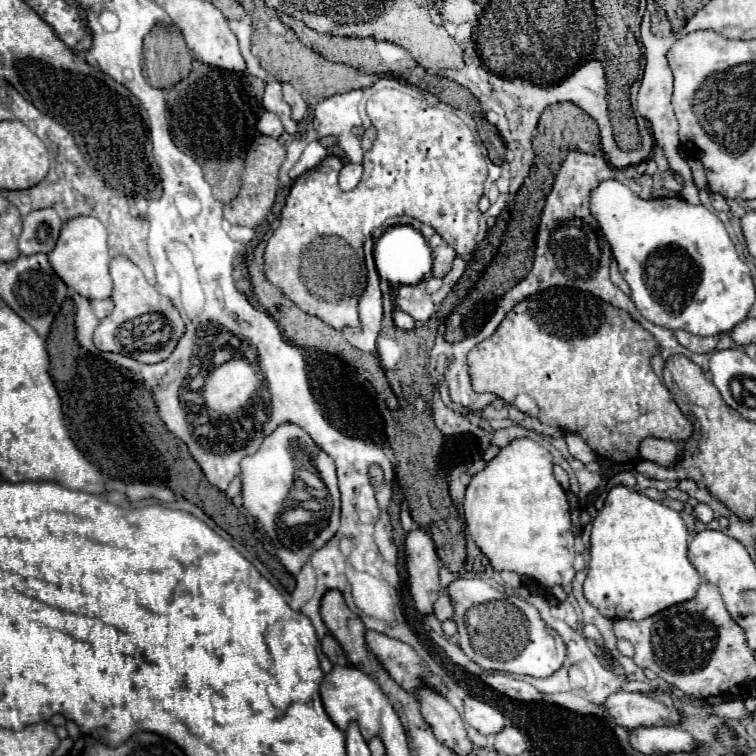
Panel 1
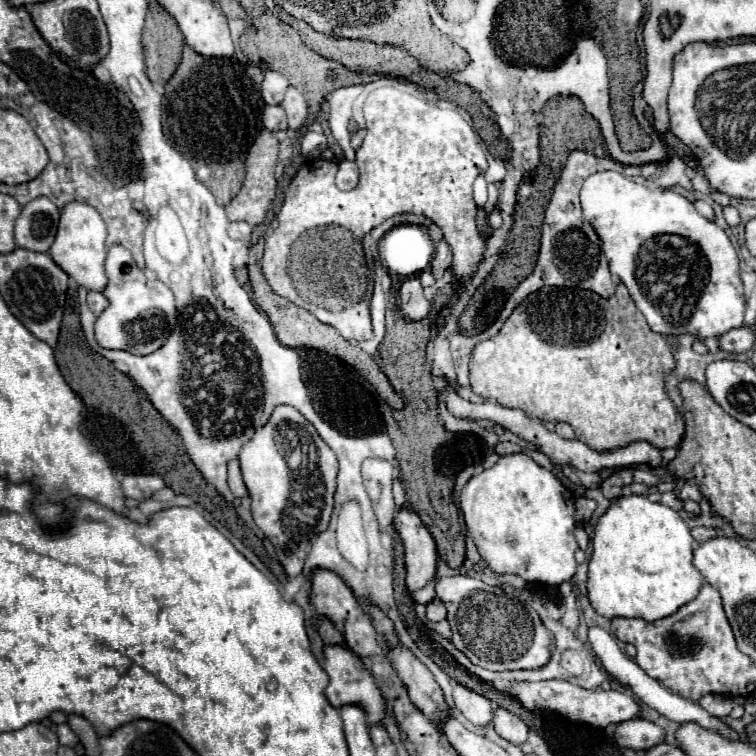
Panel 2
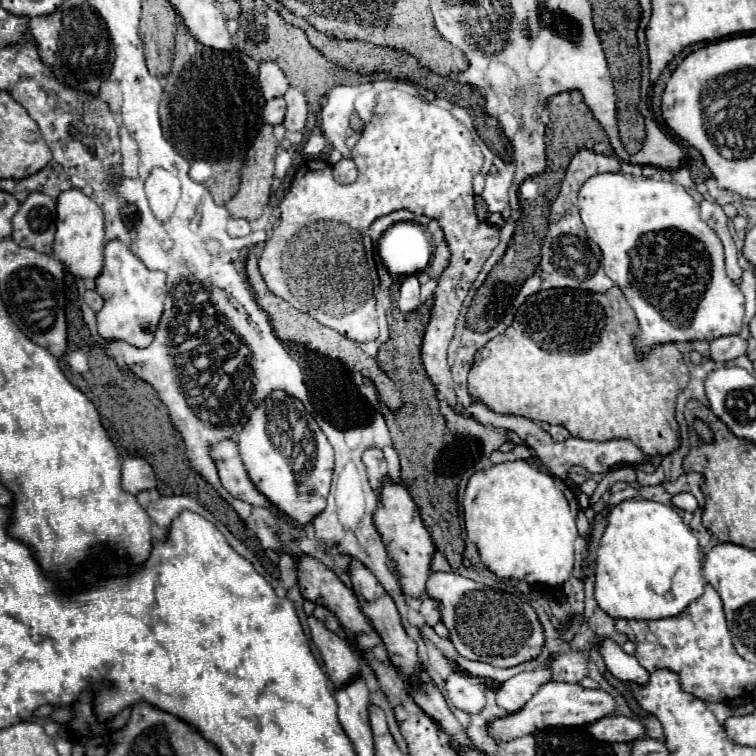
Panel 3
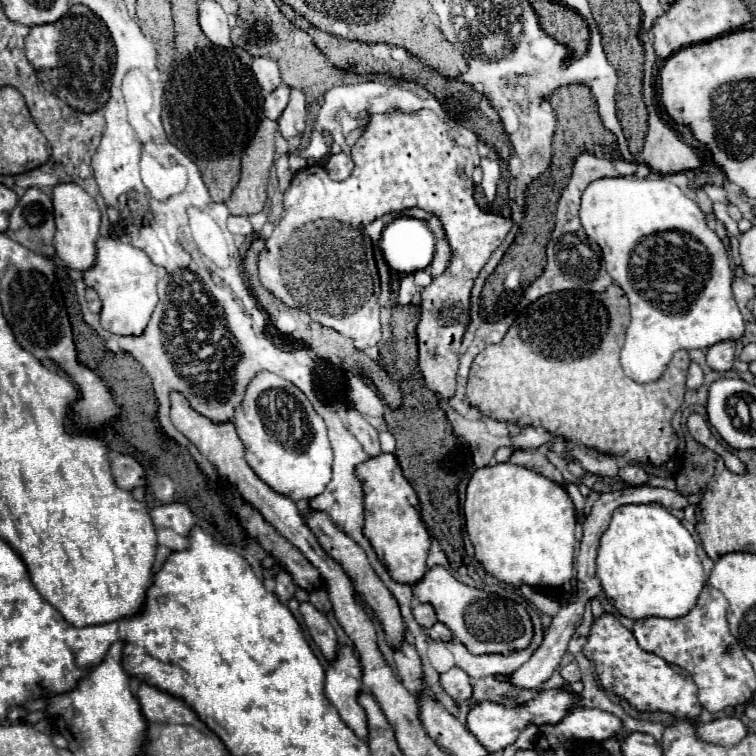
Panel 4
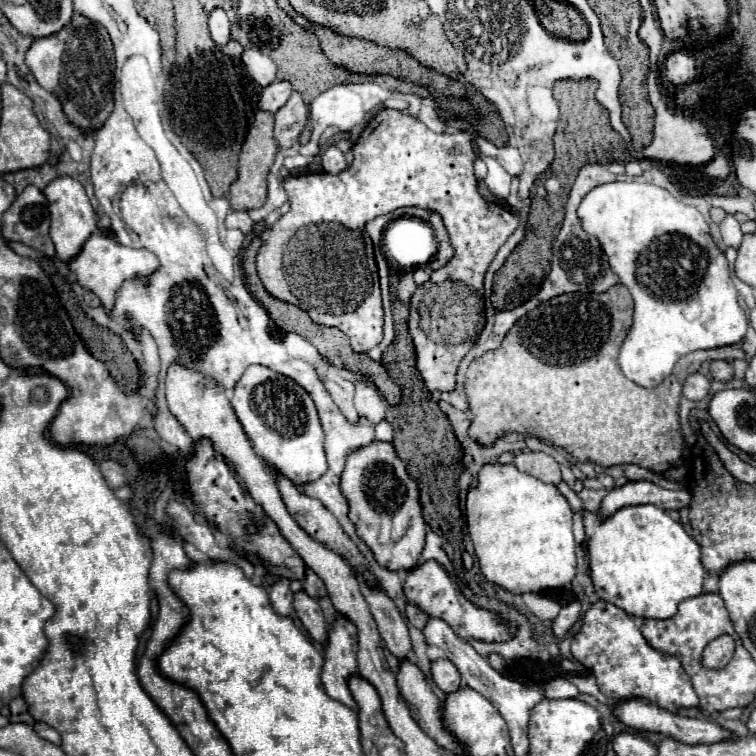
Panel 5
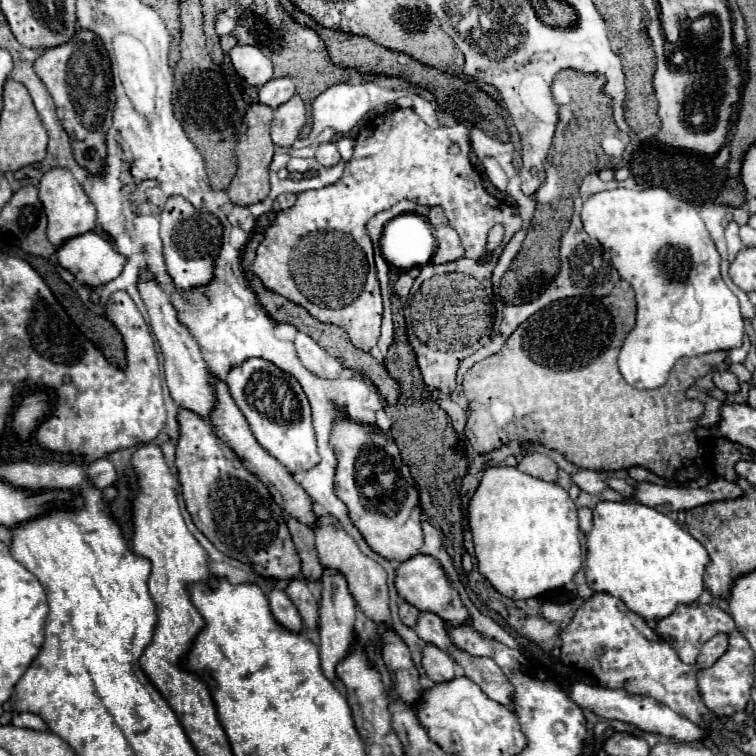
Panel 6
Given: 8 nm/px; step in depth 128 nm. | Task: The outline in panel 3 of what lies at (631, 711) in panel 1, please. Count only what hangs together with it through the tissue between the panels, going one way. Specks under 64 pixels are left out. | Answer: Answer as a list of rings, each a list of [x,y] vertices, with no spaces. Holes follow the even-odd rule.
[[[550,680],[548,684],[542,684],[538,688],[538,692],[526,704],[524,710],[495,720],[490,728],[490,734],[502,742],[502,740],[512,740],[512,738],[524,736],[522,732],[531,734],[536,730],[548,728],[548,726],[588,726],[604,716],[614,714],[614,710],[616,710],[616,700],[612,694],[608,694],[604,690],[588,690],[588,688],[582,688],[580,684]]]

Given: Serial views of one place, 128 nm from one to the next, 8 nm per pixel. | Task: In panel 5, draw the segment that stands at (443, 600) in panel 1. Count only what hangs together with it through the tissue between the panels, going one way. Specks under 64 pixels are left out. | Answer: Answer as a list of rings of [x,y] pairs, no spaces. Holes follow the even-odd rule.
[[[408,604],[408,606],[406,606],[406,616],[408,616],[408,620],[410,620],[416,628],[420,628],[420,630],[424,628],[424,624],[426,624],[428,618],[430,618],[430,616],[428,616],[424,610],[420,610],[416,604]]]

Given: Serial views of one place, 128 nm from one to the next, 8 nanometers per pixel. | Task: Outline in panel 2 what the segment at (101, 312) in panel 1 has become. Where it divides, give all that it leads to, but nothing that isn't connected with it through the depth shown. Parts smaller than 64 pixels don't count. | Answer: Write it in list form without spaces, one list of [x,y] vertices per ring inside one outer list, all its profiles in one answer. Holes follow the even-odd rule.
[[[88,292],[88,308],[98,316],[100,312],[104,312],[104,308],[108,306],[108,300],[104,294],[100,292]]]

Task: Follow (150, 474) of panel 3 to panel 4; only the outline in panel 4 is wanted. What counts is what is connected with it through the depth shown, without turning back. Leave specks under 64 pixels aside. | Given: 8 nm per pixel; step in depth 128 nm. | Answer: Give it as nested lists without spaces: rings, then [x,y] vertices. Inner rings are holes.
[[[114,456],[112,458],[112,474],[116,484],[122,490],[134,490],[138,486],[146,486],[146,474],[142,464],[134,456]]]

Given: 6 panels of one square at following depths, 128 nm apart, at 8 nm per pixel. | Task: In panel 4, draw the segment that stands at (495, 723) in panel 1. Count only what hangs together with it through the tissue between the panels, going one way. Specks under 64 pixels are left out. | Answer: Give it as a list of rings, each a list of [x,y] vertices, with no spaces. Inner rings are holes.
[[[450,668],[448,672],[440,674],[440,684],[446,694],[454,700],[470,700],[472,698],[472,682],[470,676],[460,668]]]

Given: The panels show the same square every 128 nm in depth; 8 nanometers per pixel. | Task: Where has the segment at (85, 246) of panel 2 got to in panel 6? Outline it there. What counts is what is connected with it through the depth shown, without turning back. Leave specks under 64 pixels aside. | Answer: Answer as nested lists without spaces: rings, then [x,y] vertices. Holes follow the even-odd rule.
[[[52,168],[44,174],[40,186],[38,186],[38,196],[44,204],[44,212],[48,216],[48,240],[60,248],[66,240],[80,236],[84,232],[90,232],[96,226],[96,208],[88,200],[84,188],[80,182],[72,176],[70,170],[66,168]]]

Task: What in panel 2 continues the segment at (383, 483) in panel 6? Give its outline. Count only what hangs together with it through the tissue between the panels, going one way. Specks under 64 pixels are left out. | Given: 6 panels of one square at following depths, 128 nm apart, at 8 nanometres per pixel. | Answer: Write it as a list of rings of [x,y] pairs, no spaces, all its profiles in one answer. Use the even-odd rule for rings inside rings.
[[[400,510],[396,520],[394,520],[394,528],[398,530],[402,544],[404,544],[404,556],[406,556],[406,586],[408,592],[412,594],[416,604],[430,604],[436,596],[436,562],[438,562],[438,554],[436,554],[436,542],[432,538],[432,534],[428,532],[428,528],[422,524],[420,516],[410,512],[410,510]]]

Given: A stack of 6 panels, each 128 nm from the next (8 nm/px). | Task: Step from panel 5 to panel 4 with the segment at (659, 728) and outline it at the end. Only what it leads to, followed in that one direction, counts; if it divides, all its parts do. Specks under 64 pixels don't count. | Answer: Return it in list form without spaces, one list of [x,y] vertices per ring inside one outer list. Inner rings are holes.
[[[724,716],[698,726],[698,736],[702,740],[720,746],[736,746],[740,740],[744,740],[744,736],[748,736],[748,732],[748,724],[736,716]]]

